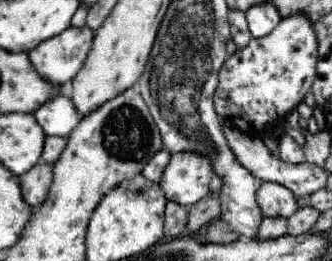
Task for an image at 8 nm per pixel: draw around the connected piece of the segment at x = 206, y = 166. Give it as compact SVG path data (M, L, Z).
M183 150L172 154L159 184L167 201L191 207L210 192L209 182L216 174L214 170L209 158Z

